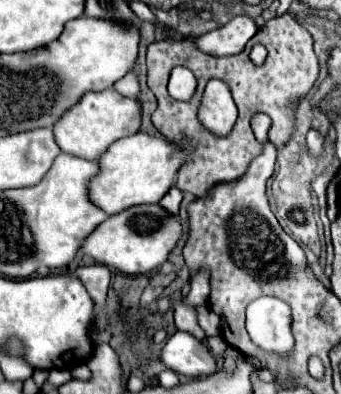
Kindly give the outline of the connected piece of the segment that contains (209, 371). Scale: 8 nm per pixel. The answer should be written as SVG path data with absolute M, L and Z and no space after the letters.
M177 331L167 339L165 349L161 351L161 361L185 377L207 377L215 373L213 353L185 331Z

